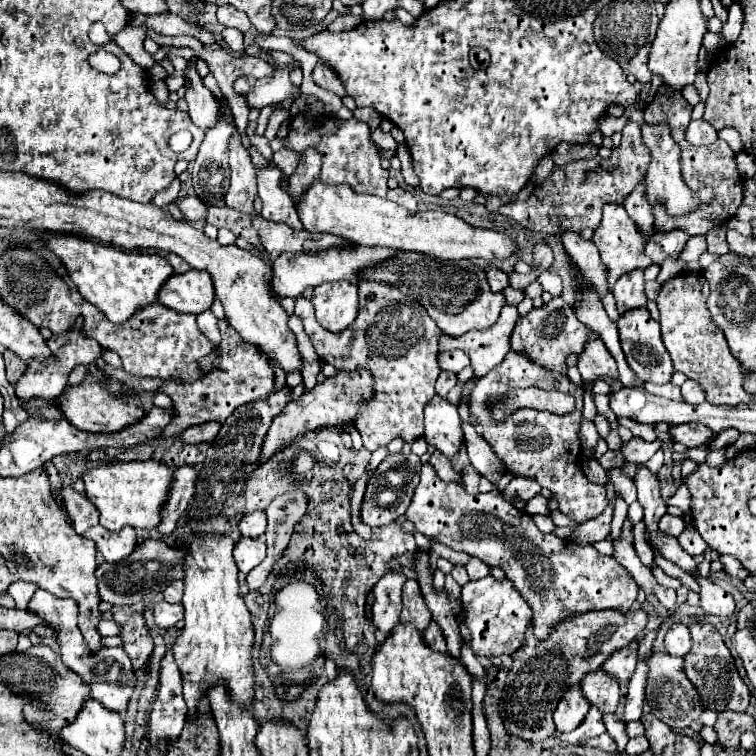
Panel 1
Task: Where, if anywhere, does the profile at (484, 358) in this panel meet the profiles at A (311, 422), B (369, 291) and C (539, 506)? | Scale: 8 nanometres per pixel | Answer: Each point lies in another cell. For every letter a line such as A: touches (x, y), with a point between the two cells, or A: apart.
A: apart
B: touches (438, 342)
C: apart

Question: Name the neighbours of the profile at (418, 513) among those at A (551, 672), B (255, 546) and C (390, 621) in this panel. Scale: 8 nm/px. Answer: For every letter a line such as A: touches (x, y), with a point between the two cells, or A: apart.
A: touches (575, 614)
B: apart
C: apart

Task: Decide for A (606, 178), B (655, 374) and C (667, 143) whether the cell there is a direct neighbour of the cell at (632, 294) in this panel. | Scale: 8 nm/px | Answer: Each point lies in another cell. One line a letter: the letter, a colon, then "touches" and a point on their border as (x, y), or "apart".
A: apart
B: touches (633, 309)
C: apart

